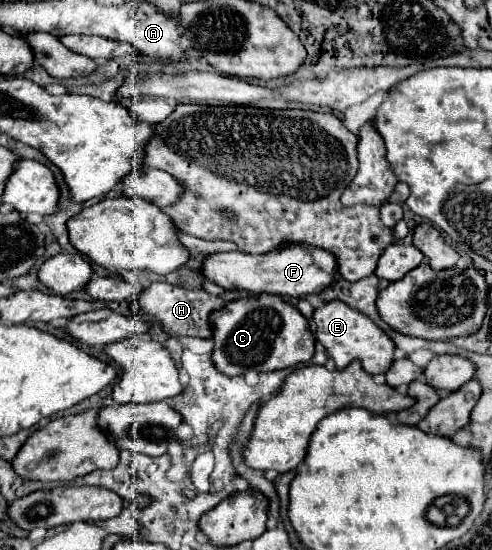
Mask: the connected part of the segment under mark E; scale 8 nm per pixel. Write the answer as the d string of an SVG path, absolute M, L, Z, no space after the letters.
M327 301L323 307L313 311L313 321L315 321L315 339L325 347L329 357L335 361L337 369L345 369L353 359L361 361L363 371L369 375L379 375L389 369L393 363L393 341L377 327L369 317L363 313L357 313L355 309L349 309L343 301Z

